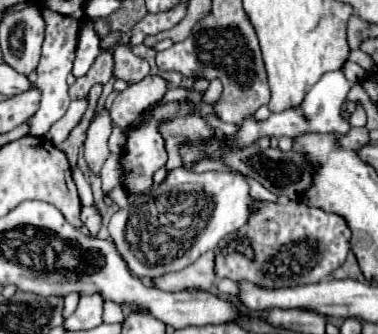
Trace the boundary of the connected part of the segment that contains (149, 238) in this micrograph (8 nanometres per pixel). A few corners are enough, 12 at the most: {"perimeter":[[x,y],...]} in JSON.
{"perimeter":[[175,168],[109,220],[129,270],[183,270],[251,216],[239,172]]}

